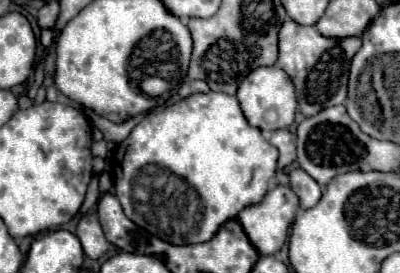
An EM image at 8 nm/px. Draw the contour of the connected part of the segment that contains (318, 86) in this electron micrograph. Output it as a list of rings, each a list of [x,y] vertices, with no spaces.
[[[291,18],[285,20],[279,32],[277,68],[285,70],[297,88],[297,102],[305,116],[315,116],[323,108],[343,104],[347,98],[349,64],[361,48],[361,36],[355,38],[325,38],[315,26],[299,26]]]

